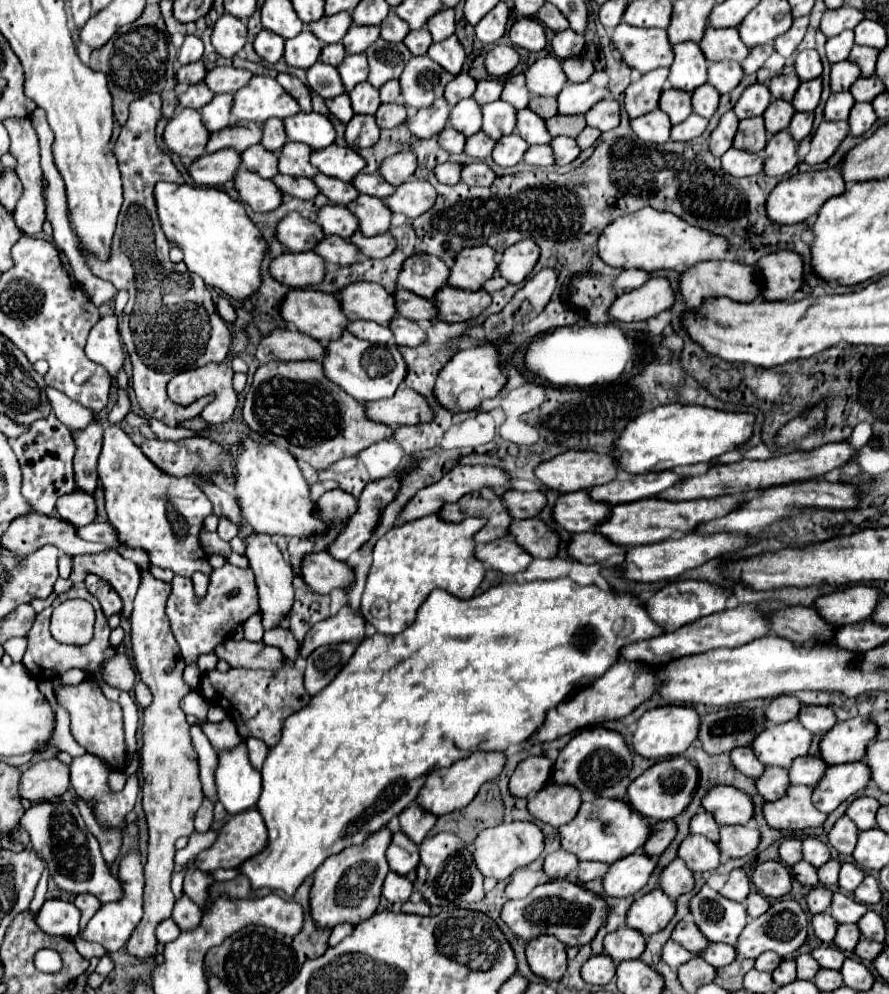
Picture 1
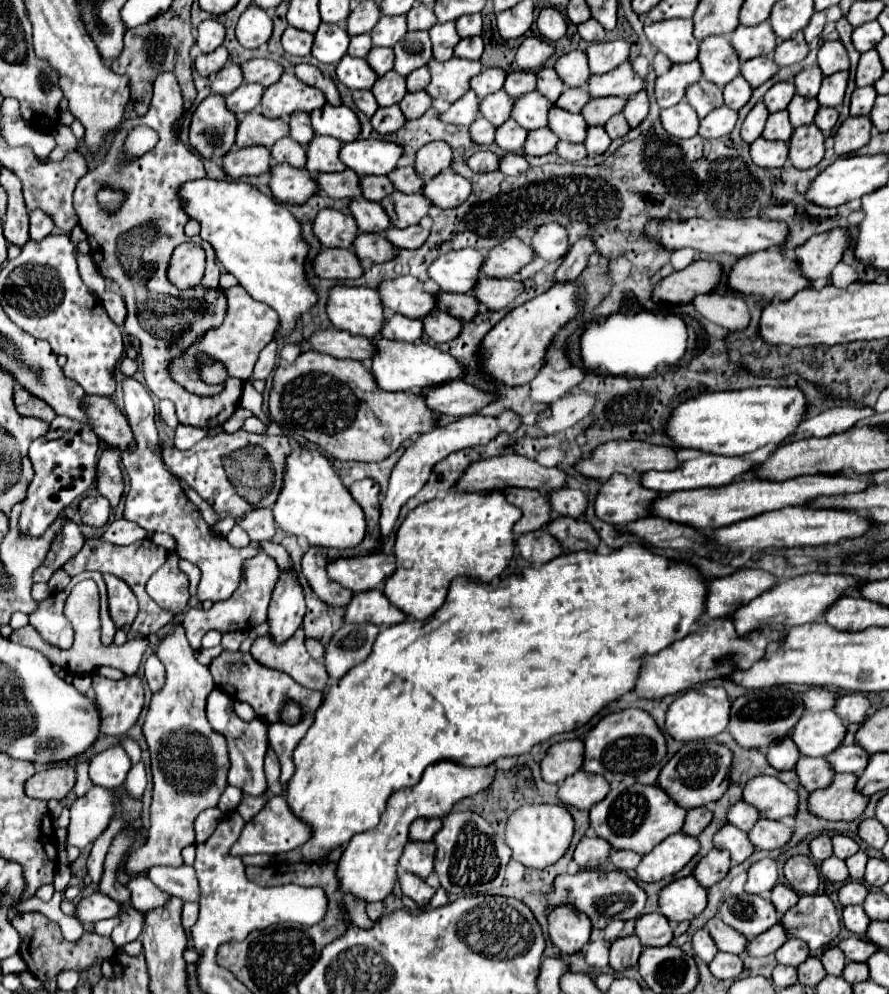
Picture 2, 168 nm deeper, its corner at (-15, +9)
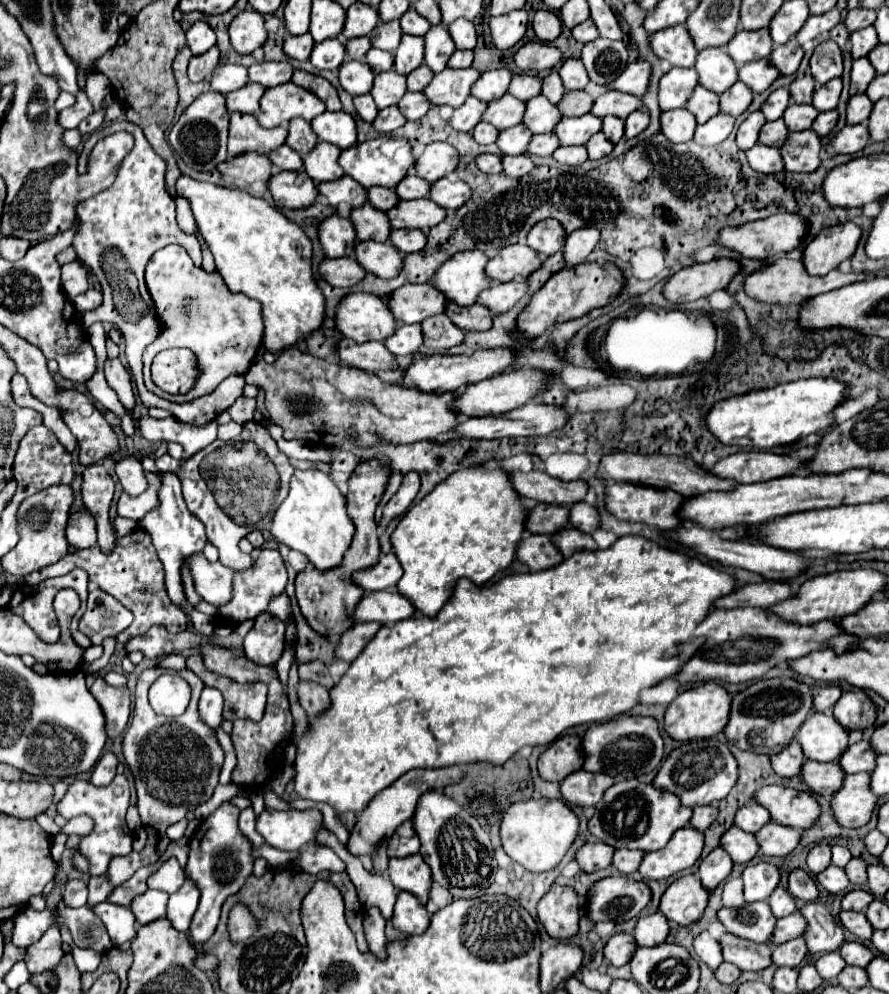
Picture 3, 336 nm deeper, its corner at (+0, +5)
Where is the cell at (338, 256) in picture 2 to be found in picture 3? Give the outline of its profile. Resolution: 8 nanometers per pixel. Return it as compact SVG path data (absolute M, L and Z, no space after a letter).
M351 255L339 259L323 259L319 273L333 287L351 287L365 277L365 269Z

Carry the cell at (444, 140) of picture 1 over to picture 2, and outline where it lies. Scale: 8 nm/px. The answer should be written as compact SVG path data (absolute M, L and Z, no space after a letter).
M476 117L476 121L470 125L470 139L478 145L490 145L494 141L496 127L488 123L484 117Z

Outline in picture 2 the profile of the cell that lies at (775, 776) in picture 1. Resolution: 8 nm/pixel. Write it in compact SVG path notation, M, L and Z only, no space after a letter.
M800 757L796 767L794 767L794 771L798 775L800 785L806 791L814 791L814 789L826 787L832 781L832 775L834 775L834 771L830 771L830 767L828 767L828 761L822 759L822 757L818 757L818 759Z

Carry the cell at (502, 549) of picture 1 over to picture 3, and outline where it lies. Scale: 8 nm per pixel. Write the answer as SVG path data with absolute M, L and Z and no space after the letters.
M527 535L517 547L517 559L531 571L543 571L557 567L563 561L563 555L557 551L549 535Z

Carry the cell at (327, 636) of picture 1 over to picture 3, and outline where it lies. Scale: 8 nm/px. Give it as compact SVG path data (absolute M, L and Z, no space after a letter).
M391 589L365 593L353 615L357 621L379 621L383 625L391 625L409 617L413 617L409 599L403 599L403 595L397 595L397 591Z

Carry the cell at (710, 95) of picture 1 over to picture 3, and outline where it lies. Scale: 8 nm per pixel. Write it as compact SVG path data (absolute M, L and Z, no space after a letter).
M737 81L731 89L727 89L721 95L721 111L733 117L739 117L753 101L753 91L749 91L749 87L745 87L745 83Z

